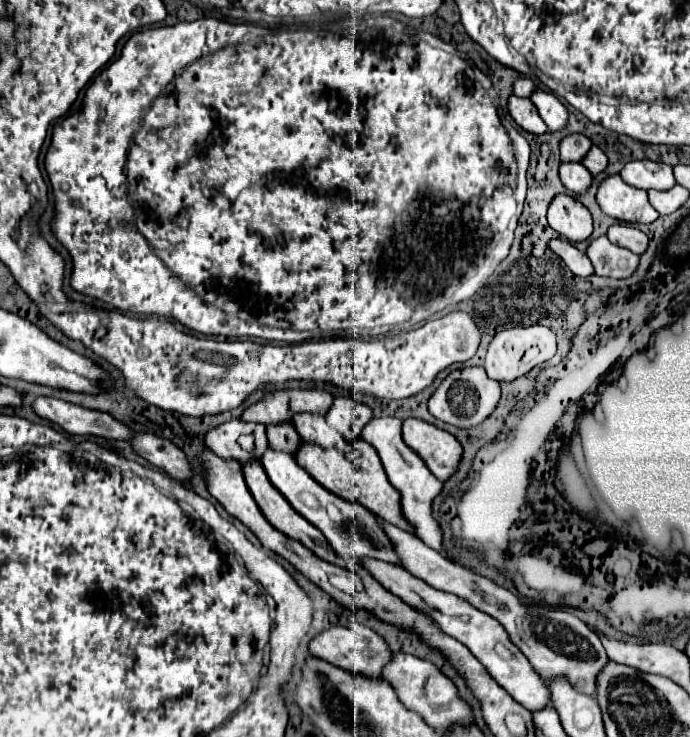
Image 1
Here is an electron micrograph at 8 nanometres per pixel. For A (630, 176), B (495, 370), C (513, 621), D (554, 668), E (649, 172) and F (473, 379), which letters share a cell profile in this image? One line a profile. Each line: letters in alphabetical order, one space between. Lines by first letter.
A E
B
C D
F

